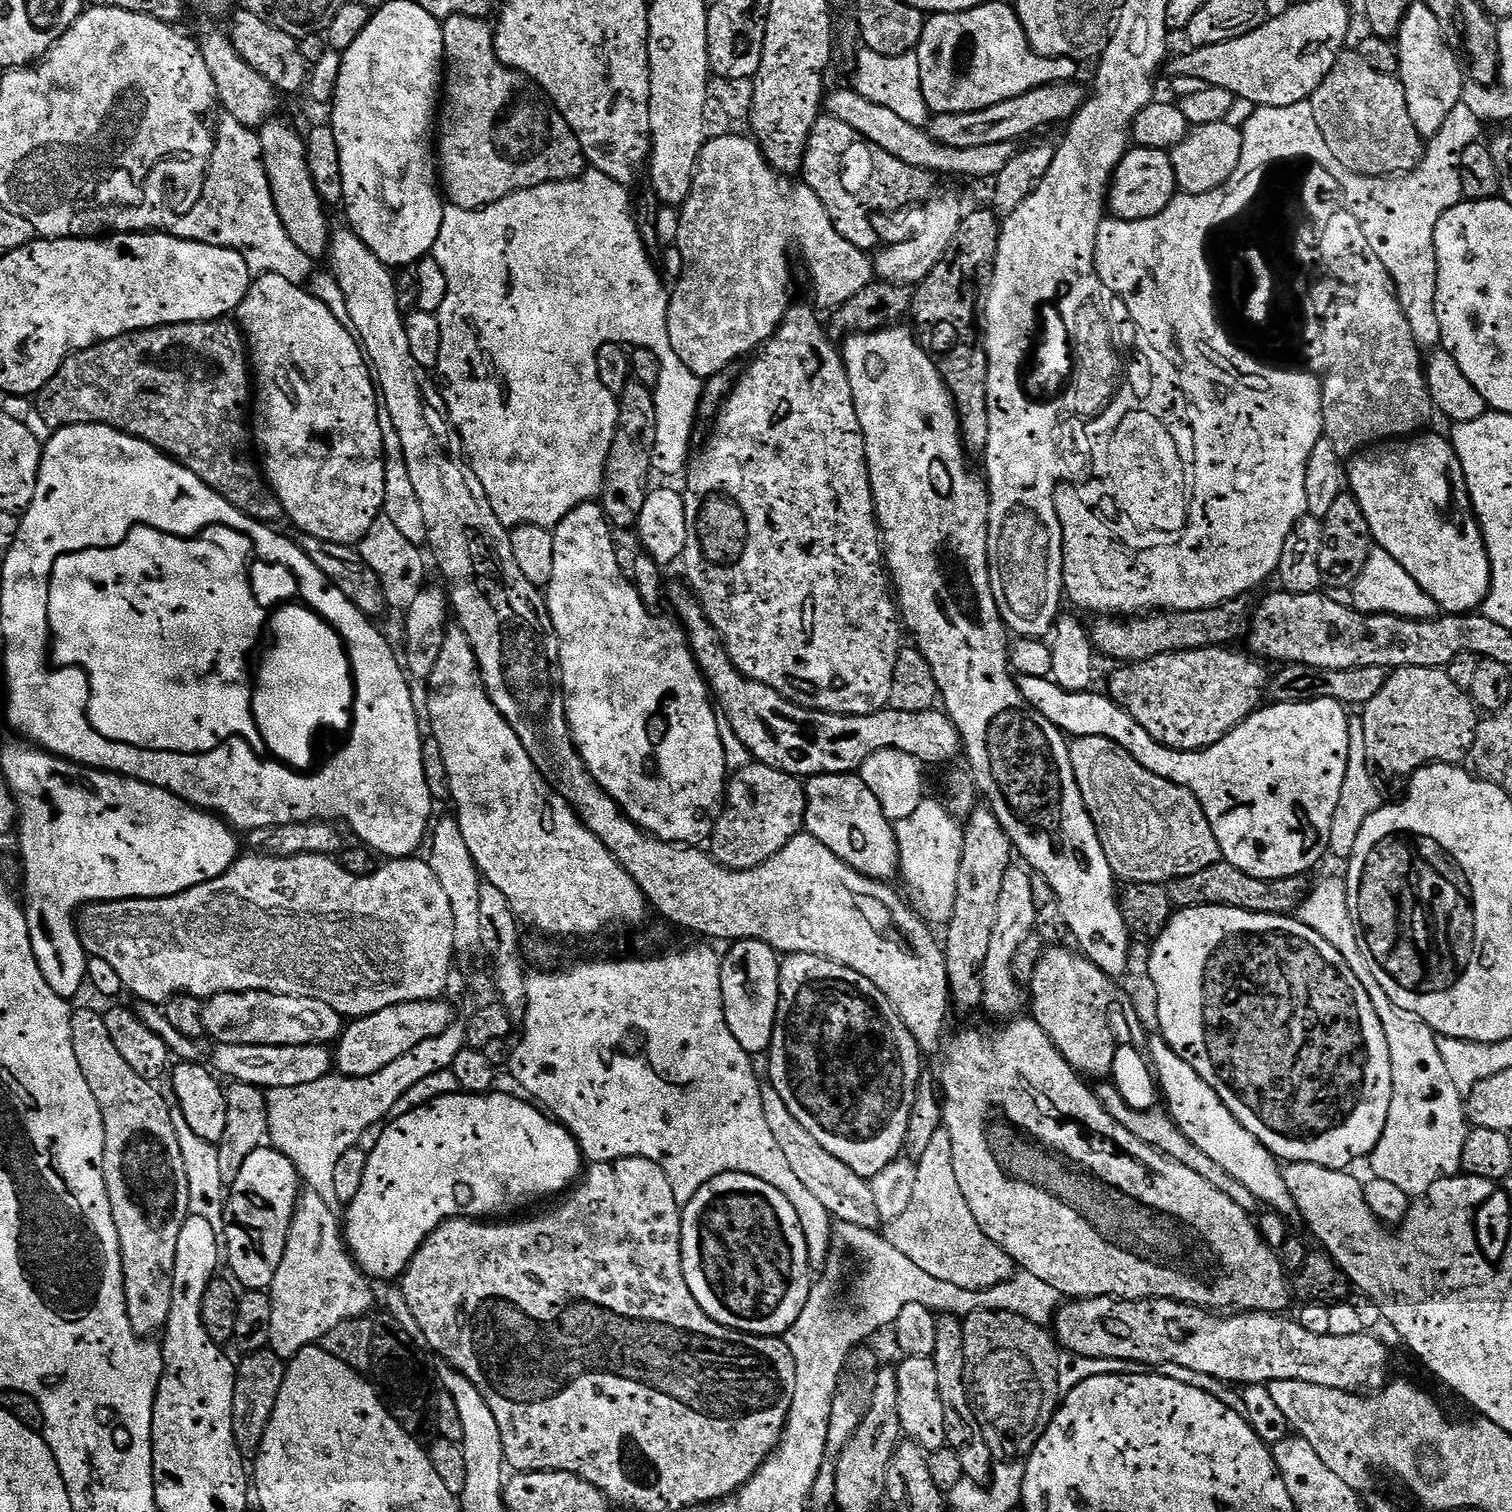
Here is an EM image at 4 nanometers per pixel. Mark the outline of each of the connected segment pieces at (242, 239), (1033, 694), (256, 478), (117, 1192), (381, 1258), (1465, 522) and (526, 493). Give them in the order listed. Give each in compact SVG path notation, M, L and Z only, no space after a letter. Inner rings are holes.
M224 114L221 117L214 124L212 158L203 177L204 189L196 205L173 222L171 235L235 248L244 254L244 260L253 273L277 272L287 280L304 282L313 261L292 241L274 206L259 131L248 128L233 116Z
M1024 638L1019 643L1020 646L1015 645L1011 651L1010 664L1013 671L1021 675L1018 683L1022 698L1026 698L1038 714L1050 718L1050 722L1054 722L1061 732L1073 737L1111 736L1112 740L1130 750L1130 754L1134 754L1134 758L1138 758L1148 770L1189 788L1199 798L1216 834L1216 847L1221 853L1224 851L1223 857L1227 861L1250 876L1271 882L1303 877L1303 872L1310 871L1320 859L1325 859L1330 842L1330 822L1334 822L1334 810L1338 810L1338 794L1342 794L1342 781L1346 779L1350 758L1349 713L1345 705L1317 696L1296 698L1291 701L1293 704L1272 704L1269 708L1261 706L1207 748L1174 753L1158 744L1157 737L1146 731L1127 709L1107 693L1104 695L1092 688L1068 692L1055 682L1046 680L1043 683L1036 679L1047 679L1051 675L1051 647L1045 641L1034 638Z
M228 318L194 320L190 324L162 324L159 328L139 328L136 332L121 332L119 336L91 344L89 348L81 348L68 356L60 369L48 379L43 388L39 389L40 404L46 411L53 412L60 422L72 422L77 418L83 418L88 422L108 424L111 428L118 428L130 436L139 436L149 444L153 444L155 448L159 448L161 452L167 452L172 459L179 460L194 474L198 474L202 482L209 484L216 492L221 492L235 508L240 508L249 514L268 512L273 504L270 499L270 488L266 483L261 465L254 455L254 440L246 423L250 416L250 397L254 392L253 385L250 383L250 357L239 327L233 321L231 324L230 321L231 319Z
M77 1007L72 1013L70 1038L104 1119L103 1170L118 1226L126 1310L141 1333L156 1334L168 1322L178 1234L190 1212L178 1124L172 1121L172 1112L163 1094L148 1081L151 1079L134 1071L118 1052L101 1013Z
M497 1090L455 1091L412 1108L397 1120L389 1119L383 1125L384 1133L368 1152L362 1184L354 1198L347 1201L348 1217L342 1220L347 1247L365 1273L403 1273L425 1238L441 1222L459 1217L460 1208L468 1218L496 1218L499 1212L520 1208L539 1196L563 1193L581 1179L586 1161L580 1143L559 1119L541 1110L531 1099Z
M1412 434L1409 435L1407 438L1389 438L1383 442L1377 442L1359 452L1356 453L1355 456L1351 457L1350 463L1347 465L1346 468L1346 484L1347 487L1350 489L1352 495L1358 498L1358 502L1362 506L1362 510L1366 514L1366 522L1370 526L1370 530L1372 531L1372 539L1375 541L1379 547L1384 548L1387 552L1390 553L1393 558L1400 563L1405 570L1407 570L1413 578L1418 582L1418 586L1424 591L1425 594L1431 596L1433 600L1436 601L1437 605L1445 613L1448 614L1468 614L1468 611L1471 608L1479 609L1481 605L1483 605L1484 600L1488 597L1488 588L1492 585L1492 563L1490 562L1490 558L1488 557L1488 547L1484 544L1484 533L1480 530L1480 522L1476 519L1473 511L1472 511L1472 501L1468 494L1468 481L1464 479L1464 469L1460 467L1460 459L1458 458L1458 454L1456 453L1456 447L1452 445L1451 439L1447 435L1445 436L1420 436L1424 434Z
M588 170L575 178L556 178L551 182L539 182L512 190L492 204L485 205L484 208L445 207L442 230L438 234L434 249L438 266L442 266L442 274L446 274L446 298L438 313L442 326L442 346L436 368L438 376L440 372L439 379L446 389L448 414L452 417L452 424L464 439L466 454L494 506L494 514L498 514L498 518L506 526L518 524L541 524L547 528L555 526L572 508L601 495L606 458L614 442L620 409L617 393L604 385L598 370L596 355L603 344L615 342L624 346L650 348L658 355L659 376L653 391L657 433L652 468L657 475L676 476L679 473L681 475L690 462L688 452L694 420L697 420L699 415L704 384L701 377L694 375L686 367L674 350L673 343L670 342L668 320L670 292L667 287L664 289L664 284L660 281L651 258L648 257L648 248L640 237L640 228L636 225L635 218L632 217L632 200L624 188L627 187L621 181L608 176L603 170L597 172Z

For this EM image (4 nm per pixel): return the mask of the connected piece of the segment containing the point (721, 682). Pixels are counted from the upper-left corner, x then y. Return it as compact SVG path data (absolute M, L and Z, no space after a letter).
M695 599L692 600L681 602L679 619L690 637L695 663L699 664L705 680L708 681L711 695L727 727L731 728L732 733L746 745L749 753L759 763L769 764L791 773L792 776L807 778L819 776L825 770L847 769L847 764L859 766L866 757L882 748L899 748L925 765L936 764L939 760L952 760L959 754L962 732L947 711L936 712L935 707L930 707L920 712L906 712L901 708L885 706L881 712L823 712L820 708L803 708L802 705L787 700L778 689L771 688L760 680L743 676L736 669L737 661L730 655L719 630L708 619L703 607Z

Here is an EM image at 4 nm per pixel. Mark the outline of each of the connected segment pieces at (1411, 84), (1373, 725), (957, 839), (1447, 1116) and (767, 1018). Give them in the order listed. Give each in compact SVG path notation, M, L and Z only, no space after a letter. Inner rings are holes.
M1414 2L1409 6L1398 33L1398 75L1406 90L1406 106L1410 106L1410 118L1414 118L1420 135L1425 138L1431 138L1439 131L1454 106L1458 106L1460 100L1466 96L1466 72L1457 49L1448 45L1443 27L1445 28L1445 25L1441 17L1427 2Z
M1408 665L1395 669L1378 694L1363 705L1368 763L1377 773L1404 776L1416 771L1441 751L1439 740L1455 746L1459 740L1471 741L1478 723L1478 709L1471 695L1452 681L1444 668Z
M925 798L910 818L895 825L896 845L900 851L899 875L904 875L909 890L916 895L916 915L932 926L947 925L954 914L954 898L958 898L958 870L962 866L964 849L965 825L955 820L953 809L945 804Z
M1404 1010L1395 1014L1397 1016L1393 1018L1392 1024L1390 1020L1391 1031L1388 1032L1392 1071L1390 1114L1386 1118L1386 1126L1382 1130L1380 1140L1370 1153L1370 1159L1372 1168L1376 1171L1373 1173L1379 1179L1395 1180L1403 1192L1423 1194L1441 1176L1451 1176L1461 1171L1464 1163L1464 1143L1468 1141L1470 1125L1461 1085L1456 1083L1455 1076L1442 1058L1440 1040L1432 1025Z
M763 938L737 940L722 956L722 998L724 1013L732 1033L742 1042L771 1041L780 1001L780 966L778 953Z

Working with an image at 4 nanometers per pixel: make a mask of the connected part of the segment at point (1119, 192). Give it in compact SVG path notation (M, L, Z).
M1129 147L1128 153L1112 174L1110 185L1110 212L1122 220L1140 220L1156 216L1177 195L1178 185L1172 157L1163 147Z

